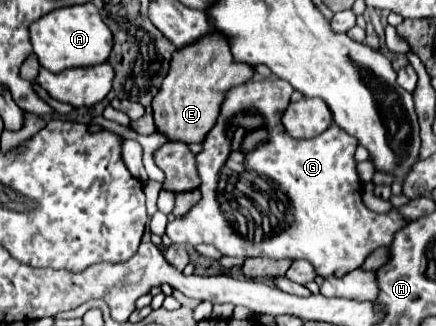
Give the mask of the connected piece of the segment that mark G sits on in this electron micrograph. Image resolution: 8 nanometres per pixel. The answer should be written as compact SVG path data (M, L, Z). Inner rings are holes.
M261 80L235 86L219 112L215 126L209 130L203 152L197 156L201 174L201 200L185 218L167 224L167 236L173 244L213 244L225 256L267 256L267 258L305 258L315 266L319 276L343 276L361 266L361 262L379 246L393 242L397 230L409 220L397 210L389 214L371 212L361 200L361 180L357 174L355 150L357 138L345 134L337 124L331 124L317 138L297 140L287 134L281 124L279 109L286 109L293 86L285 80ZM241 128L247 132L241 136Z

